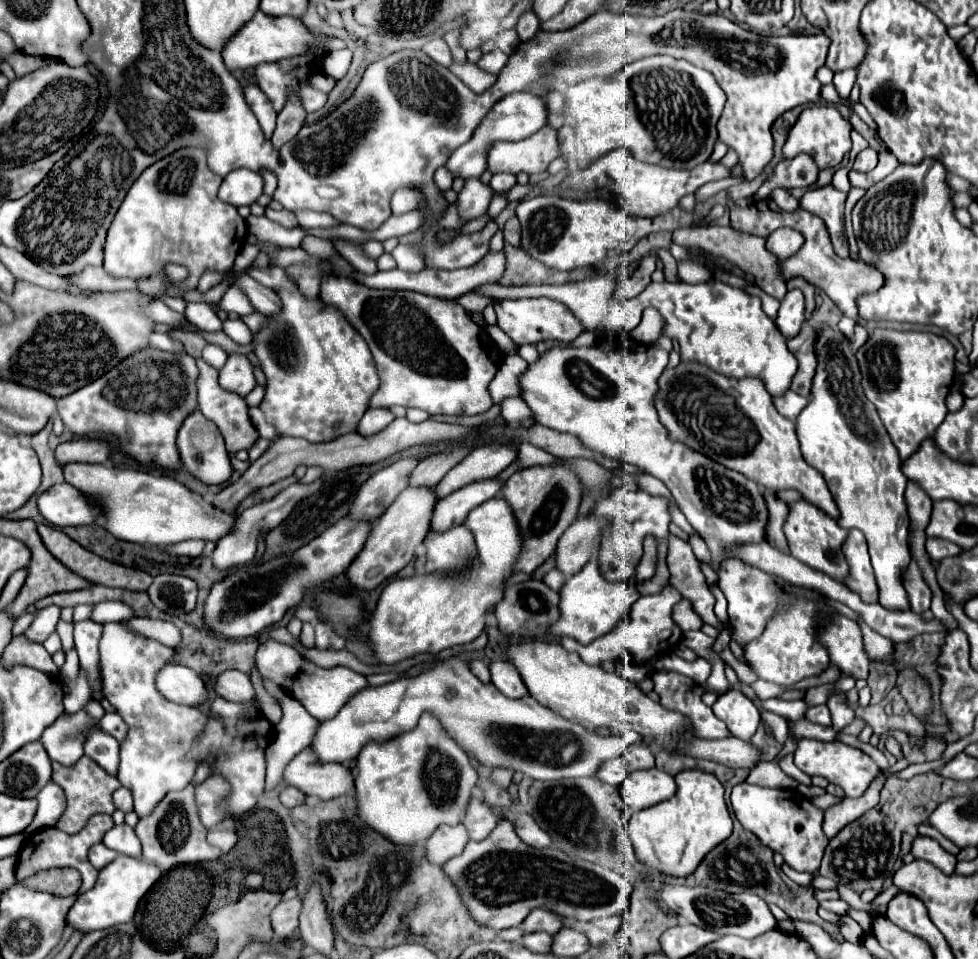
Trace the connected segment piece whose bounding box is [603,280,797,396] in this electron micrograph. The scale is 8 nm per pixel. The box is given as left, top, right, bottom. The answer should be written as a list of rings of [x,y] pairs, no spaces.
[[[719,280],[705,284],[671,284],[651,282],[639,296],[613,302],[603,320],[605,328],[631,332],[647,306],[655,306],[665,318],[665,336],[679,342],[681,360],[695,360],[711,370],[729,376],[761,378],[771,396],[783,396],[791,388],[791,376],[797,372],[797,358],[789,352],[785,336],[775,322],[761,310],[761,300],[749,296],[741,288],[731,288]]]

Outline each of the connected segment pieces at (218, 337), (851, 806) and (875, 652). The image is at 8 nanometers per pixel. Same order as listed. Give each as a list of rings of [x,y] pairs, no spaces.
[[[203,332],[203,338],[207,342],[211,342],[211,344],[219,344],[221,348],[227,350],[227,354],[231,354],[231,352],[241,352],[241,354],[253,352],[253,344],[249,344],[249,346],[237,346],[225,332]]]
[[[883,772],[883,776],[879,780],[875,780],[871,790],[867,790],[861,798],[843,798],[839,804],[827,808],[825,810],[825,822],[823,822],[825,834],[829,838],[835,836],[843,826],[851,824],[853,820],[863,816],[867,810],[875,808],[877,800],[879,800],[879,788],[885,784],[887,778],[889,778],[889,774]]]
[[[861,620],[861,630],[863,630],[863,642],[865,642],[865,652],[869,660],[879,660],[879,662],[893,662],[893,642],[887,640],[885,636],[877,634],[871,630],[863,620]]]

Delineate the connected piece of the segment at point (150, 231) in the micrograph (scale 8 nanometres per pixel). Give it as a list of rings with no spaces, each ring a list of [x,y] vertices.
[[[181,148],[179,152],[173,152],[171,156],[165,156],[163,160],[151,164],[129,188],[121,208],[111,222],[105,244],[105,270],[117,278],[143,278],[163,274],[163,266],[169,262],[181,264],[189,270],[187,282],[179,286],[181,290],[197,288],[197,280],[205,270],[231,270],[235,256],[245,246],[247,222],[237,214],[235,206],[225,204],[217,198],[219,186],[221,178],[207,168],[207,156],[203,148]]]

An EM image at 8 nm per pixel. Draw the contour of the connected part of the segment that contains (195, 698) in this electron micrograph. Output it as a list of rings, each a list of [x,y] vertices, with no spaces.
[[[167,664],[157,676],[157,688],[167,700],[185,706],[201,706],[209,696],[203,678],[181,664]]]

